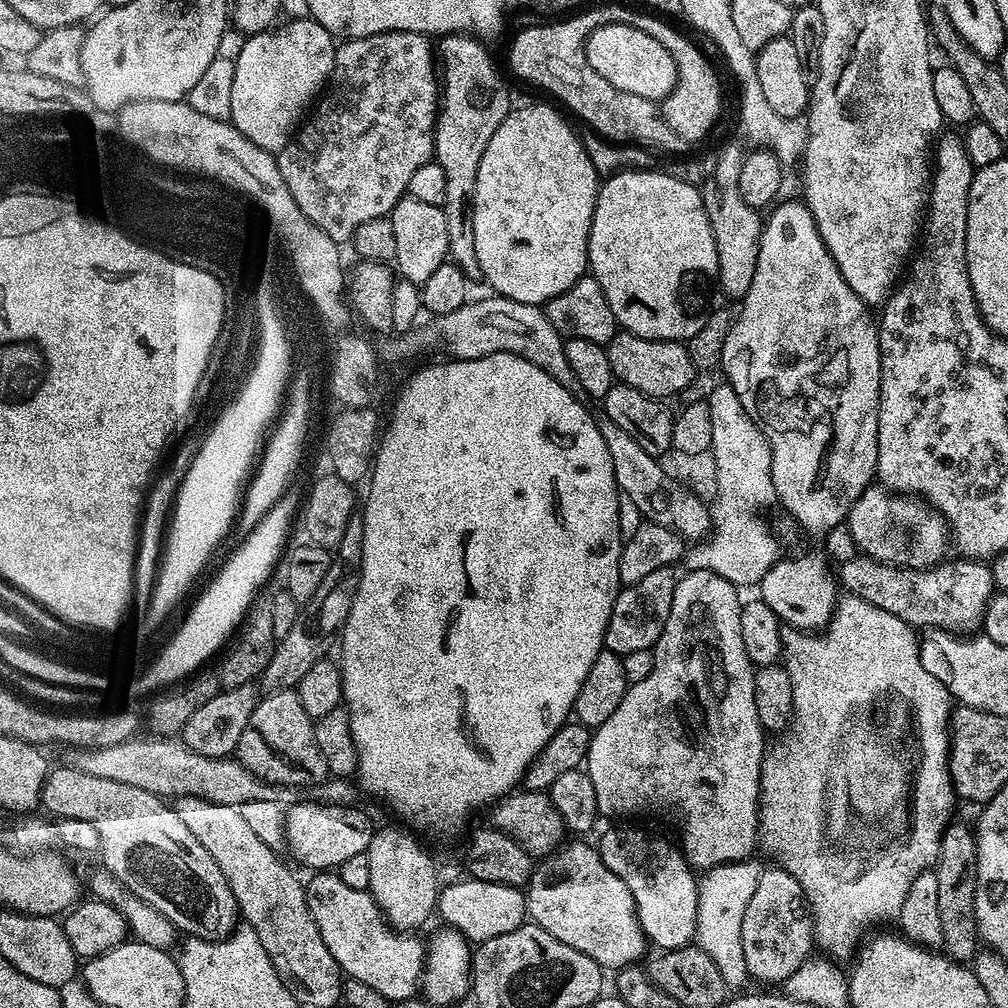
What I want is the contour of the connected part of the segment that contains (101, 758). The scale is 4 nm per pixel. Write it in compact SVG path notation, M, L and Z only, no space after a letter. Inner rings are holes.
M133 738L118 746L77 751L73 755L76 757L70 760L71 767L86 774L94 774L94 778L110 778L110 782L126 782L126 786L138 786L161 798L198 797L236 807L248 801L278 802L285 806L301 801L299 789L262 780L252 771L246 770L239 759L204 756L172 738L140 739Z

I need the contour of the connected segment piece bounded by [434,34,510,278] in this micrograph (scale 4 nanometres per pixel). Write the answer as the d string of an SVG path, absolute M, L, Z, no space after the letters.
M471 34L446 36L438 44L438 68L442 73L442 83L436 114L434 160L442 166L442 170L446 170L446 198L442 207L446 214L446 238L450 260L470 278L480 276L478 254L474 250L474 206L478 186L478 166L482 162L482 154L486 154L486 146L490 146L490 138L494 138L494 130L502 126L502 122L508 117L510 111L508 92L504 89L499 74L496 73L496 64L492 61L491 54L480 44L483 43Z

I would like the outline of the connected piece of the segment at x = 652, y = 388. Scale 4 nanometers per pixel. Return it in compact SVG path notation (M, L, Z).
M617 331L607 345L612 375L619 383L630 386L647 396L679 397L684 387L692 381L692 359L687 347L678 340L647 340L633 332Z

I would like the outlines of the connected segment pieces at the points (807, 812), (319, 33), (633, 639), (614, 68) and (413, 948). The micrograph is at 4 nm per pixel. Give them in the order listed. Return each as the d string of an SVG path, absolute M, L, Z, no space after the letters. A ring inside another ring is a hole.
M847 594L841 595L836 601L836 607L833 610L832 618L829 621L826 631L823 634L809 634L807 631L788 630L784 633L784 651L782 653L782 665L788 671L790 678L790 686L793 687L793 710L791 716L790 727L779 737L780 741L776 745L769 747L764 753L764 761L762 762L762 770L760 771L760 831L758 833L758 844L764 852L769 856L769 861L775 862L779 867L787 870L792 877L794 877L799 884L802 884L804 890L804 897L810 905L812 914L812 930L814 933L814 944L823 955L831 958L836 962L851 961L854 953L859 949L862 941L865 939L868 927L871 926L875 920L892 920L895 921L899 917L902 910L902 901L905 900L906 894L910 891L910 882L914 882L914 878L918 878L918 874L929 871L935 865L936 855L940 853L940 843L942 842L942 834L948 829L948 825L953 823L954 816L952 811L958 805L958 797L952 779L950 778L950 770L948 769L948 742L950 739L950 728L920 728L920 724L916 721L916 708L912 708L912 700L930 700L930 696L922 696L922 688L930 688L936 684L928 684L922 676L922 670L926 670L926 666L922 666L920 661L920 642L918 639L917 629L912 625L902 622L902 618L894 618L894 614L886 614L886 610L878 610L878 606L870 606L870 602L866 602L857 596L850 596ZM912 728L912 748L905 740L908 730ZM824 852L828 852L828 856L832 856L832 860L836 860L836 876L832 876L832 872L828 872L828 856L824 856Z
M311 18L303 19L292 20L285 28L276 26L267 32L249 35L235 60L234 91L230 94L231 124L254 142L255 146L260 146L262 150L273 154L280 153L292 139L298 125L305 119L310 105L321 95L322 89L327 85L334 66L337 41L318 21Z
M659 568L646 574L642 582L621 587L616 595L614 610L610 614L610 622L604 635L605 649L625 657L634 654L634 650L655 648L662 630L666 626L666 618L670 618L670 602L674 602L674 590L678 579L672 568Z
M602 24L593 30L585 42L585 60L618 90L657 102L663 102L670 90L674 90L678 78L674 58L666 46L632 25Z
M320 870L313 876L316 877L306 884L308 909L322 934L322 942L326 942L326 950L334 954L334 962L338 962L341 973L349 980L357 980L373 990L378 990L389 1002L408 1000L415 992L417 995L424 974L425 941L420 941L419 935L411 932L397 932L374 902L371 892L346 886L346 882L342 882L342 878L335 871Z

